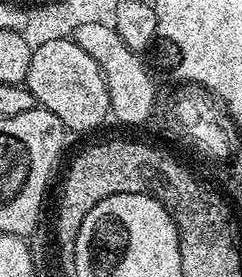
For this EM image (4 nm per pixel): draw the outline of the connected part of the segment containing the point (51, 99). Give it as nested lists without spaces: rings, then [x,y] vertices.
[[[72,37],[51,40],[33,48],[30,71],[26,71],[26,84],[37,106],[58,115],[65,130],[88,133],[104,120],[109,120],[110,95],[104,73]]]

